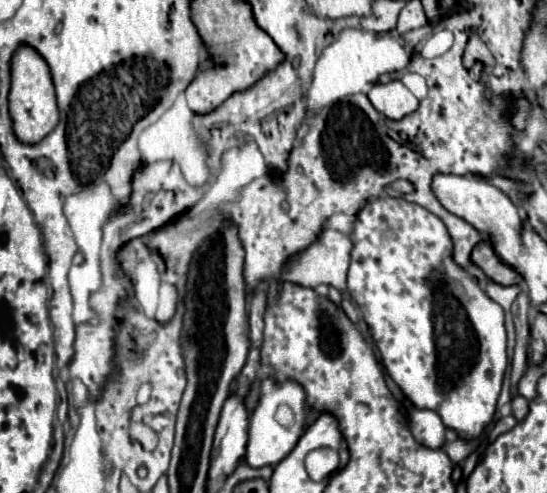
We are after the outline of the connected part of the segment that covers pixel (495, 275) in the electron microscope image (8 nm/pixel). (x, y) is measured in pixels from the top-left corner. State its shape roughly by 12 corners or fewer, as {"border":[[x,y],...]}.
{"border":[[479,243],[471,263],[499,285],[521,285],[519,273],[503,265],[489,243]]}

